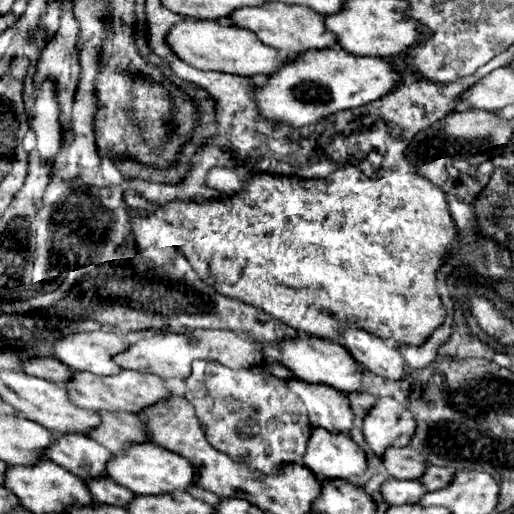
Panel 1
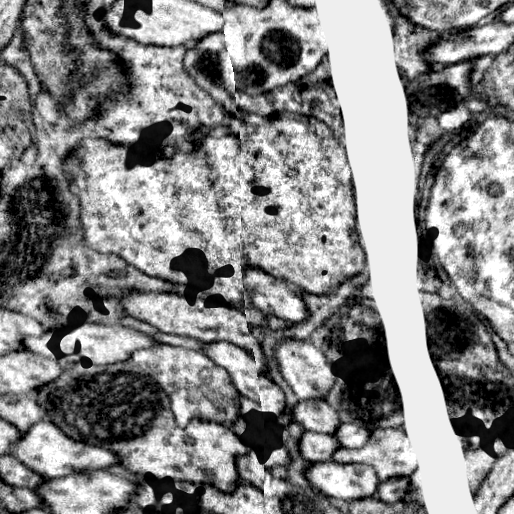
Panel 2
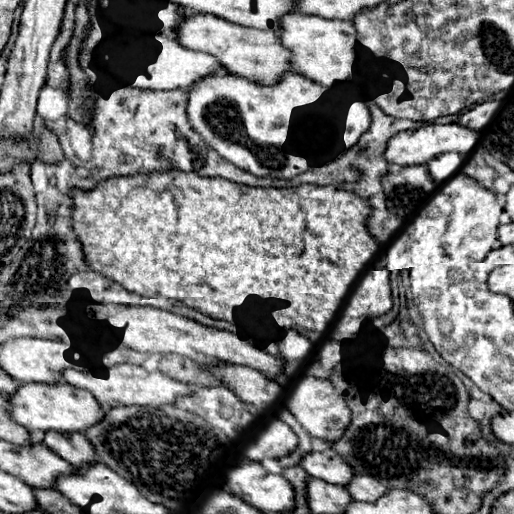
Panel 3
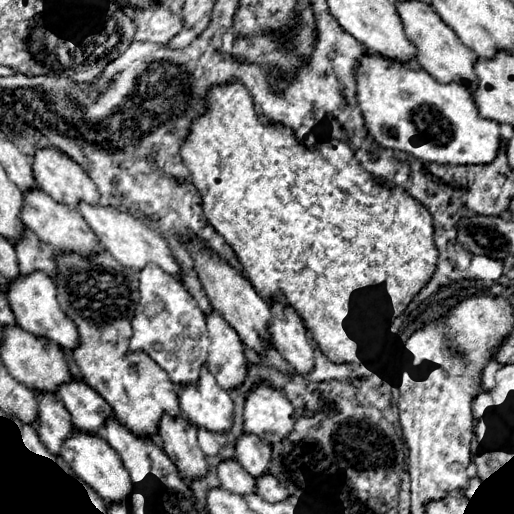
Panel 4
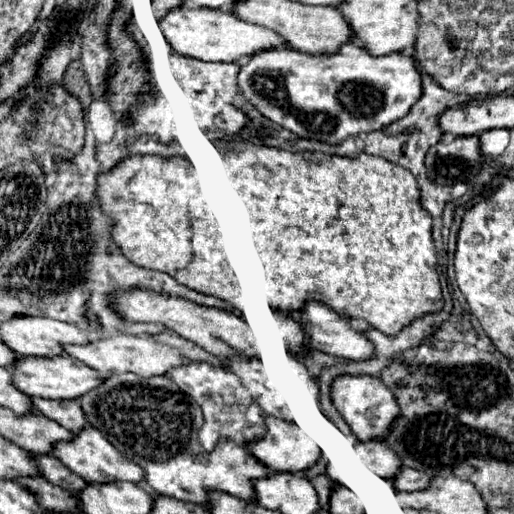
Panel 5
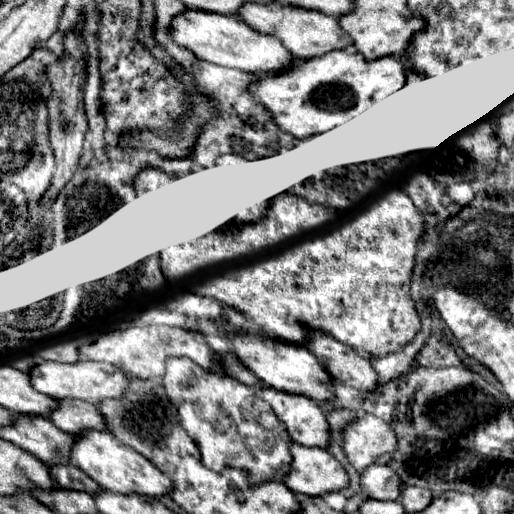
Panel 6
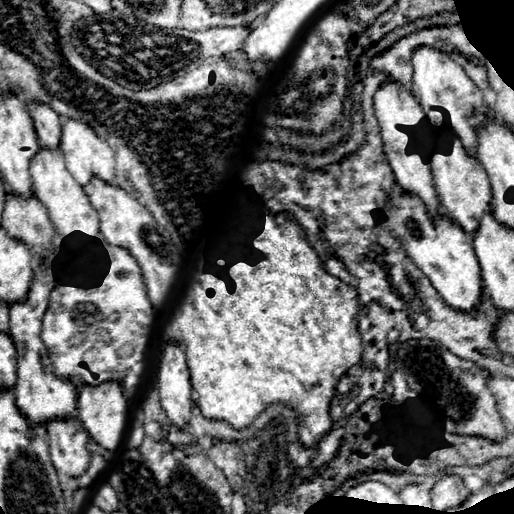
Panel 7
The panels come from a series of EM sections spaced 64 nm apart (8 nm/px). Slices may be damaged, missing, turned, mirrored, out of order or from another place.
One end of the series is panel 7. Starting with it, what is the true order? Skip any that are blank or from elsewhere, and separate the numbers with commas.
7, 1, 6, 4, 2, 5, 3

